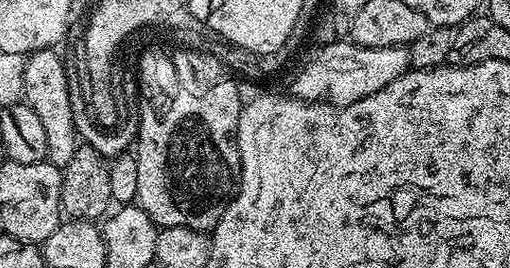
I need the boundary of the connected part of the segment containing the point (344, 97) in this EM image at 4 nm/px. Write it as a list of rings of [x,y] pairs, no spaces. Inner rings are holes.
[[[346,40],[337,47],[327,47],[289,91],[301,101],[322,102],[329,95],[332,106],[343,108],[388,86],[393,79],[408,72],[410,62],[410,50],[406,46],[365,48]]]

